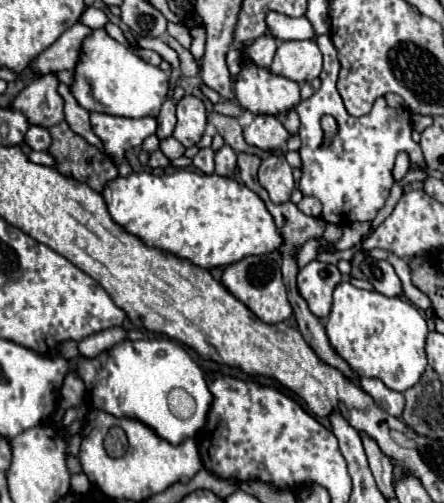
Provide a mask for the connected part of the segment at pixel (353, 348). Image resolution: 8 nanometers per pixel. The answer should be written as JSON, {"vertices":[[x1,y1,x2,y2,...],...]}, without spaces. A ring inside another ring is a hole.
{"vertices":[[342,280,334,288,326,334,332,348,352,366,358,376,378,378,396,392,412,388,426,368,424,346,428,324,420,310,404,298,386,298,376,290,360,290,348,280]]}

